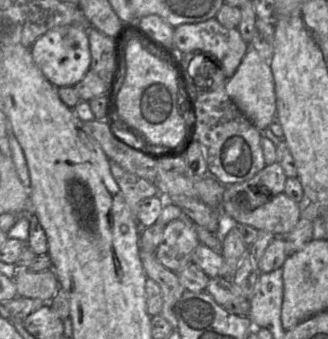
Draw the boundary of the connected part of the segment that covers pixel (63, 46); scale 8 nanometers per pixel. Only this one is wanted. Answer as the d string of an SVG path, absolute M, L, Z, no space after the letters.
M81 25L59 26L47 31L30 46L30 51L36 65L55 87L73 87L90 69L88 34Z

